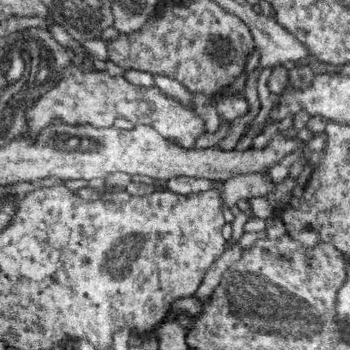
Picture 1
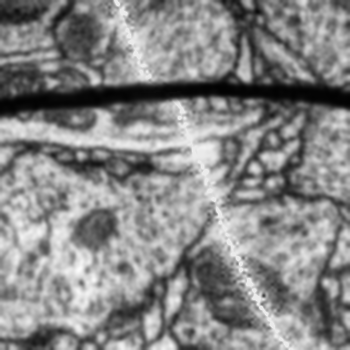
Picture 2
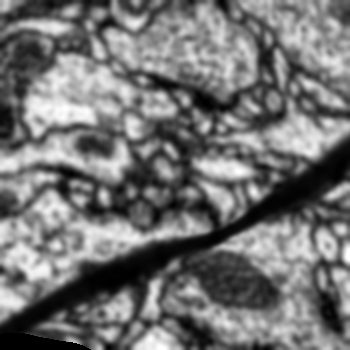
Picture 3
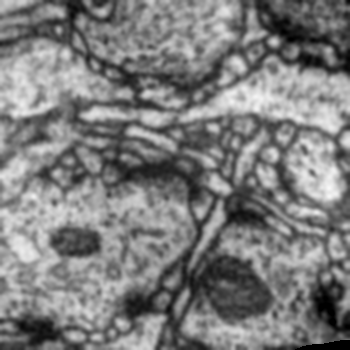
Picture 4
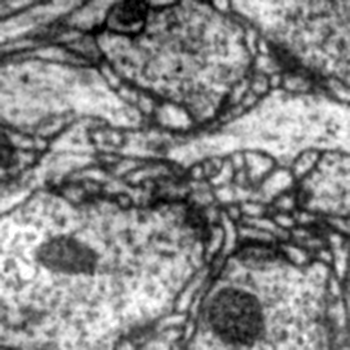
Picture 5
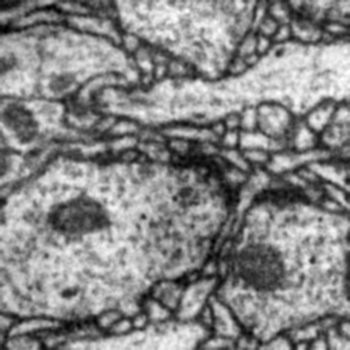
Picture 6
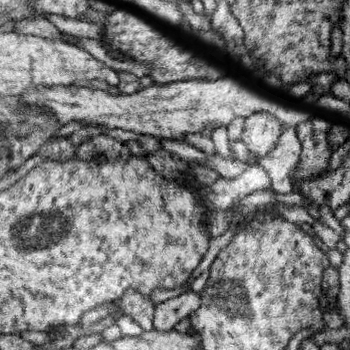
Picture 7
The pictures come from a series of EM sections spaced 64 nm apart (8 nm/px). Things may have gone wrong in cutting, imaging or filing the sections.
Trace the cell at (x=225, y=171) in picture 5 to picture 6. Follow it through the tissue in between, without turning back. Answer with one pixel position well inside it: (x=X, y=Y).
(x=230, y=139)

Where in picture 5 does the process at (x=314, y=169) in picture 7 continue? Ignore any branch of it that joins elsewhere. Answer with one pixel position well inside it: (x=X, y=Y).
(x=306, y=164)

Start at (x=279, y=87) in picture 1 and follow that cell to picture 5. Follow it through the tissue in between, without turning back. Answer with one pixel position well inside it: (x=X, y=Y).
(x=260, y=84)

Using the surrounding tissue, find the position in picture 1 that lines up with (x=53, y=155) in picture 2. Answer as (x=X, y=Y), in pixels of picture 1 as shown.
(x=66, y=187)

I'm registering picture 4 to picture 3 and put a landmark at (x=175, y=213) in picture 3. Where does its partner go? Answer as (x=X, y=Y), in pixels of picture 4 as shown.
(x=147, y=175)

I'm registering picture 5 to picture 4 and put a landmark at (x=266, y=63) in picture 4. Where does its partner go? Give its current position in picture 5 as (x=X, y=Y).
(x=275, y=96)

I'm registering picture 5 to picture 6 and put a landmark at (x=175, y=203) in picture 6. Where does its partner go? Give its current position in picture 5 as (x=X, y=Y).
(x=152, y=248)

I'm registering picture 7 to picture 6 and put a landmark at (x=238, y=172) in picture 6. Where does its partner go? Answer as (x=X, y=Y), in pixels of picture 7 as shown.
(x=225, y=187)

